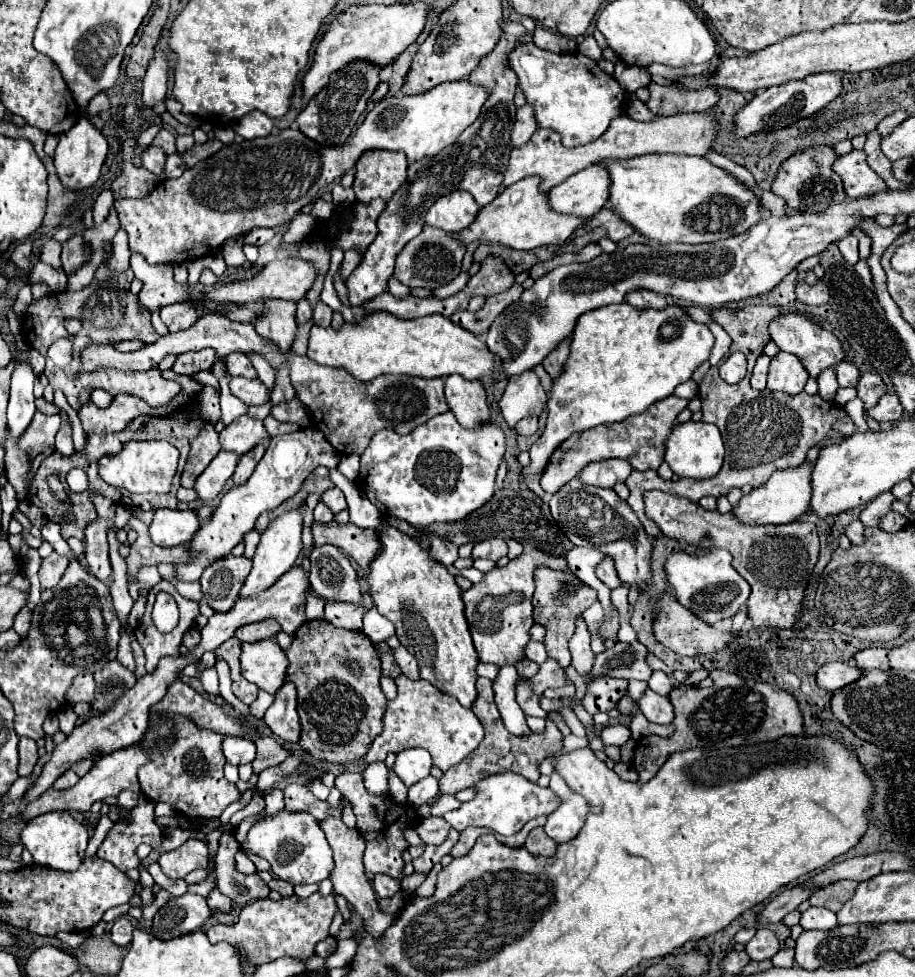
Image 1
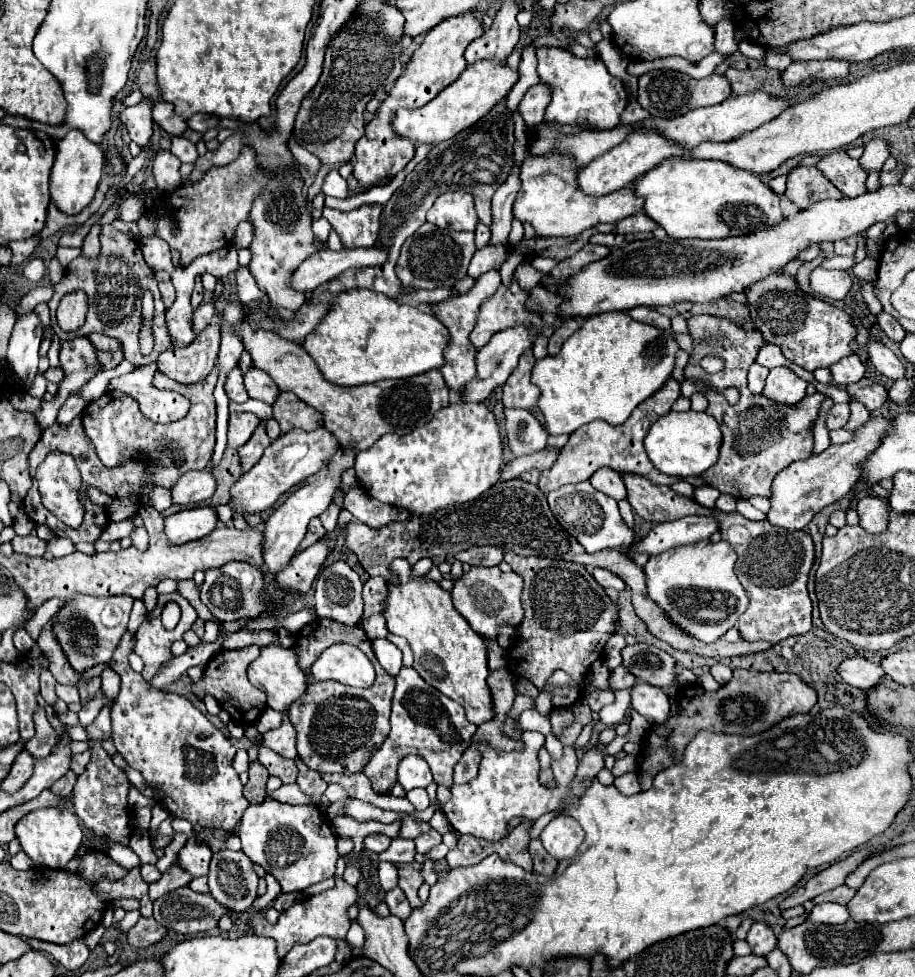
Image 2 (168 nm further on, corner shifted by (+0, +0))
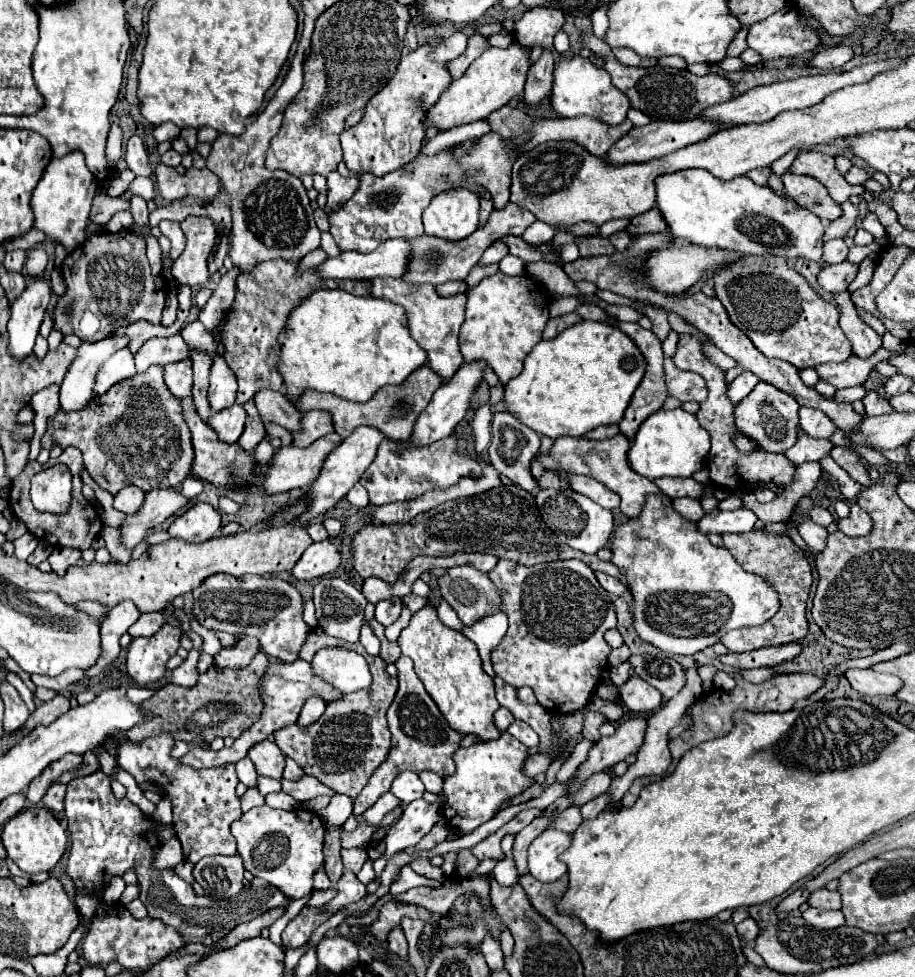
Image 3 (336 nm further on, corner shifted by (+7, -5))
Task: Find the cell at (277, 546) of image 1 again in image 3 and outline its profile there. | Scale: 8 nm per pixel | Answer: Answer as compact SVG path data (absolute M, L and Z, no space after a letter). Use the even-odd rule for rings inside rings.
M358 426L352 436L348 436L338 448L336 452L332 452L332 456L328 456L328 460L324 462L324 472L320 472L320 476L316 478L316 482L312 484L312 488L304 494L304 496L316 496L316 504L312 504L312 512L308 512L308 516L300 516L300 520L294 520L294 524L298 526L306 526L310 520L314 520L316 516L322 516L326 512L330 512L336 502L348 494L348 490L360 480L360 476L364 474L364 470L372 464L374 456L376 456L376 450L380 446L380 442L384 440L386 436L378 430L378 428L372 428L372 426Z

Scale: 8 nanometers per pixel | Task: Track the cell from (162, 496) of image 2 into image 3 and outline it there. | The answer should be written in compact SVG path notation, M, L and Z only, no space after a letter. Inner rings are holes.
M126 486L122 488L116 496L114 496L114 508L124 512L124 514L132 514L140 508L140 504L144 502L144 492L136 486Z

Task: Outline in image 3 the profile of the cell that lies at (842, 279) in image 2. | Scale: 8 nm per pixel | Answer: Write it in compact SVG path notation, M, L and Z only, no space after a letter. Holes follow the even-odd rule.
M844 260L836 266L822 268L818 274L818 282L828 292L844 292L848 288L848 284L854 280L856 272L858 272L858 266Z

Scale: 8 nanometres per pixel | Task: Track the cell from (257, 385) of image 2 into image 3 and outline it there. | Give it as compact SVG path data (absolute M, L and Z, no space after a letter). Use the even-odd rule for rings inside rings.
M260 392L260 396L256 396L254 402L262 422L278 424L288 432L302 430L302 424L300 424L302 414L288 400L284 400L282 392Z

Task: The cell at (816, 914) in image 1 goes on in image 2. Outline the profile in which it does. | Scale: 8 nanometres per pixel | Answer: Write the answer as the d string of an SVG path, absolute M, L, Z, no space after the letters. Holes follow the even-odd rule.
M835 903L815 905L807 915L809 923L827 923L827 925L839 925L839 923L845 923L847 919L849 919L847 907L835 905Z

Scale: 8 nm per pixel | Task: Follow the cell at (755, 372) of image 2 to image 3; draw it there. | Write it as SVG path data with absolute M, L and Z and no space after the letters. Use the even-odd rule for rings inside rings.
M744 370L742 374L738 374L738 376L734 378L734 382L728 386L728 392L726 392L726 394L728 394L728 398L736 404L736 402L740 402L744 396L748 396L758 382L760 382L760 378L758 378L756 374Z

